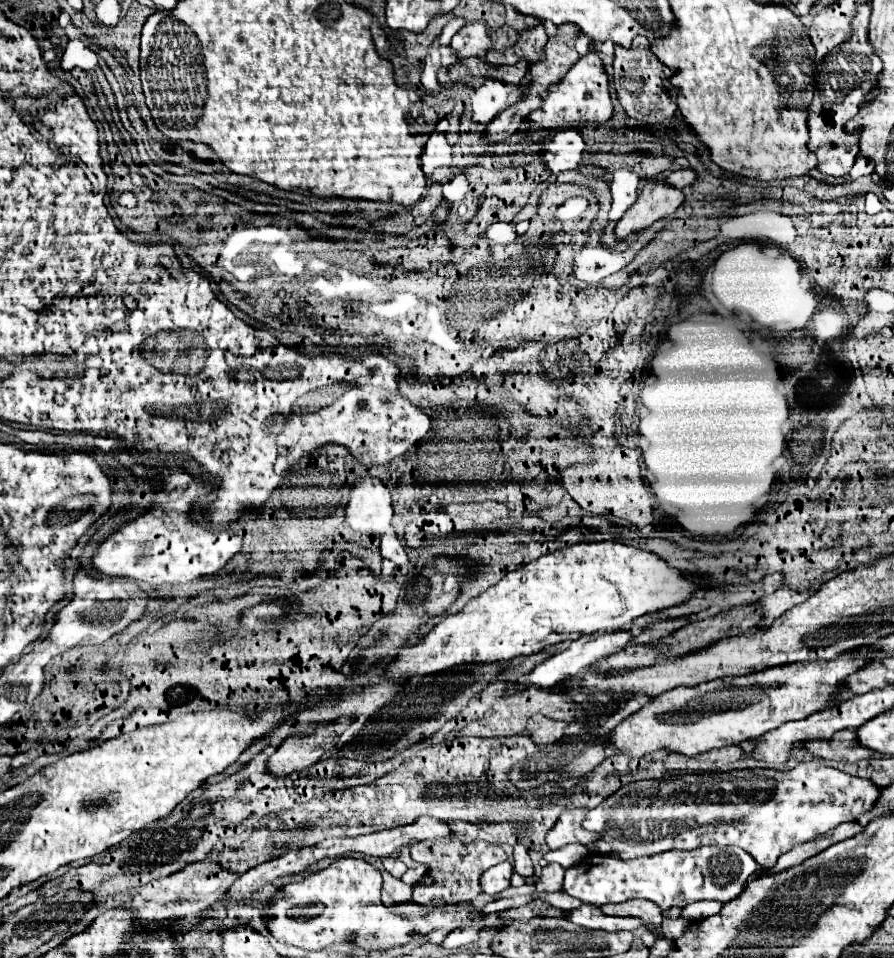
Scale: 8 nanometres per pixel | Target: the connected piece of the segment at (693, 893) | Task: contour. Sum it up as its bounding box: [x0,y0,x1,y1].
[564,846,758,912]

